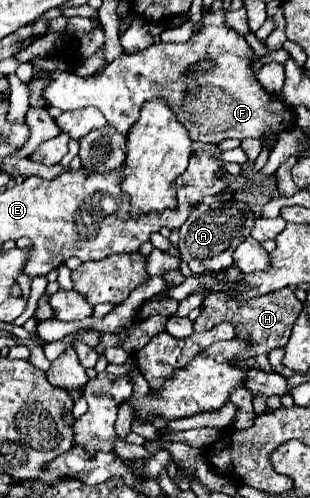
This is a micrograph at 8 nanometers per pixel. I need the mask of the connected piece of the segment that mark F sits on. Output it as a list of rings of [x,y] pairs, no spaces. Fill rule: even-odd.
[[[207,26],[185,44],[159,42],[137,54],[121,54],[97,76],[83,78],[75,72],[43,74],[51,80],[43,90],[43,98],[49,106],[57,106],[61,110],[95,106],[119,132],[129,132],[139,118],[141,104],[155,96],[163,96],[177,112],[179,122],[187,126],[193,142],[219,144],[225,138],[243,140],[261,138],[263,134],[271,134],[271,138],[275,138],[281,130],[293,126],[293,114],[279,96],[267,94],[255,80],[251,74],[253,60],[253,50],[235,30]],[[203,56],[215,58],[217,70],[185,78],[185,68]]]

